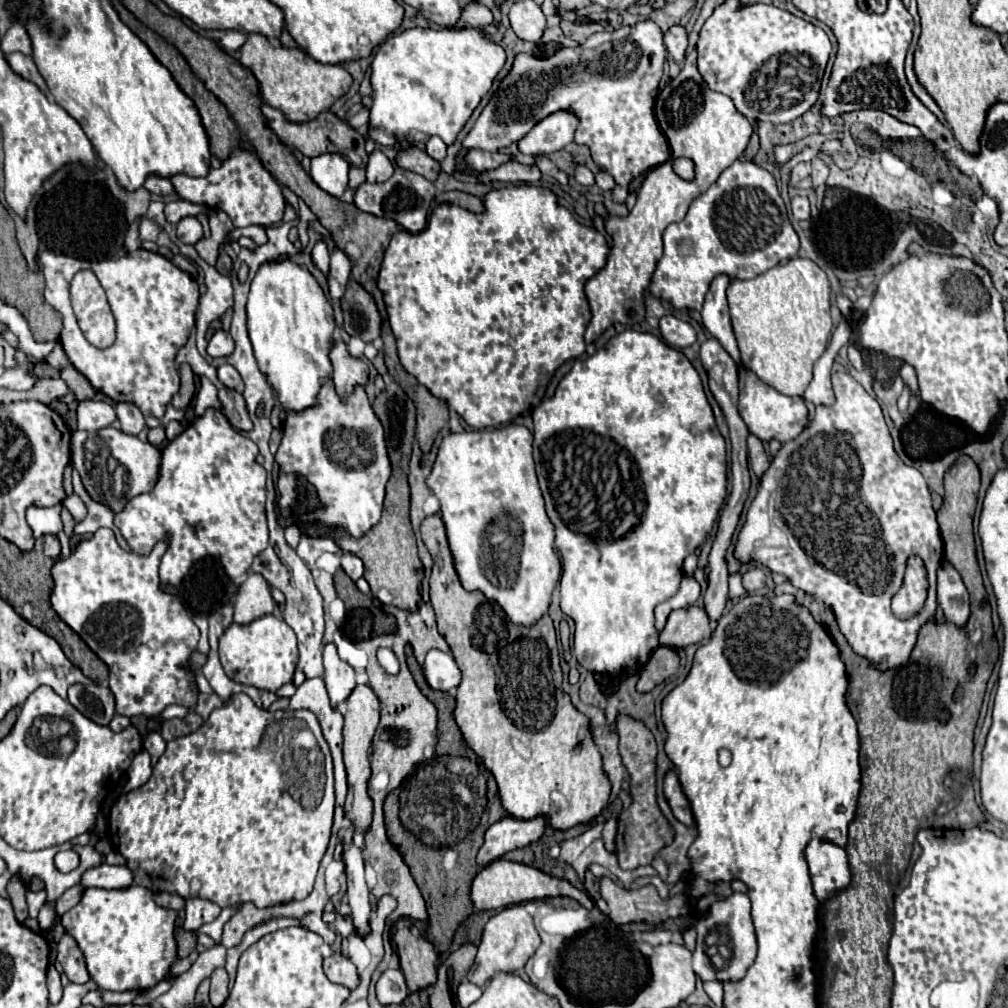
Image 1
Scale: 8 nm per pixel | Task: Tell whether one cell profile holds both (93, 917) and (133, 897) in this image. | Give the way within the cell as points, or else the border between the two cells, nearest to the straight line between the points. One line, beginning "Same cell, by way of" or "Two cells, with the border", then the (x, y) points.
Same cell, by way of (92, 921), (97, 927), (103, 916)

